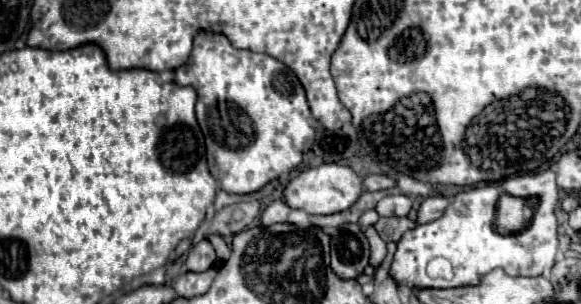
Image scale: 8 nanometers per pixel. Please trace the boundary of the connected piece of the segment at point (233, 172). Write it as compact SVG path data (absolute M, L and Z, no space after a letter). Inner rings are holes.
M223 34L195 36L187 64L175 70L175 82L179 86L193 86L197 90L199 98L195 112L205 136L209 172L225 192L251 194L281 174L295 170L303 160L305 144L311 146L315 138L315 130L311 126L311 110L297 76L269 54L233 48Z

